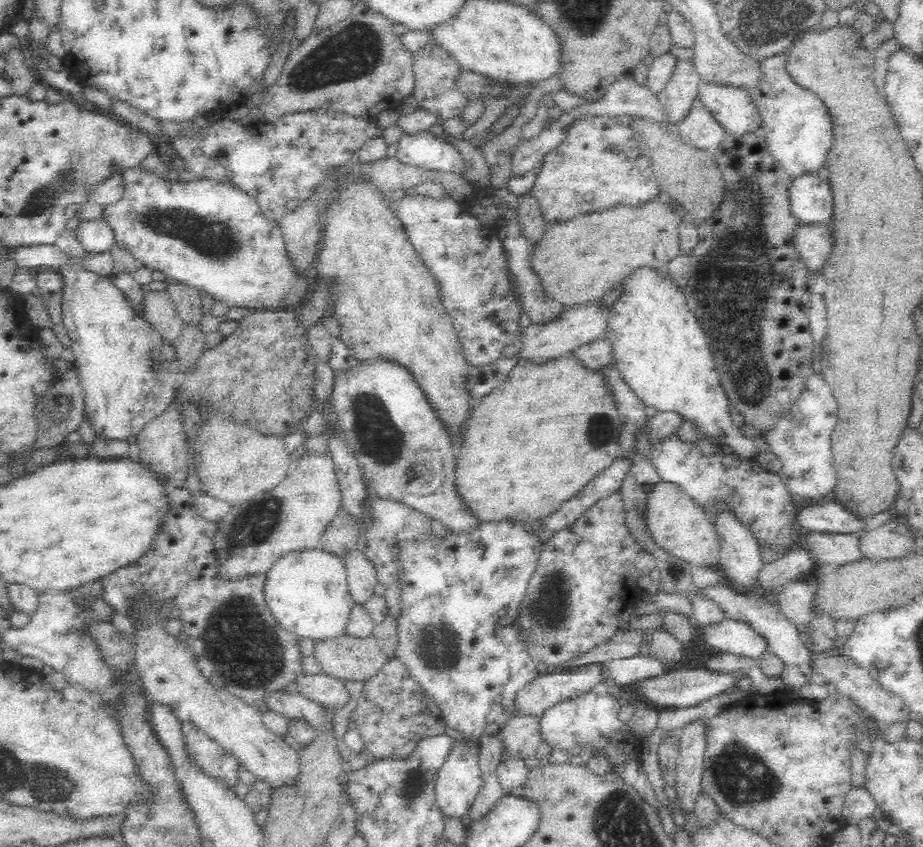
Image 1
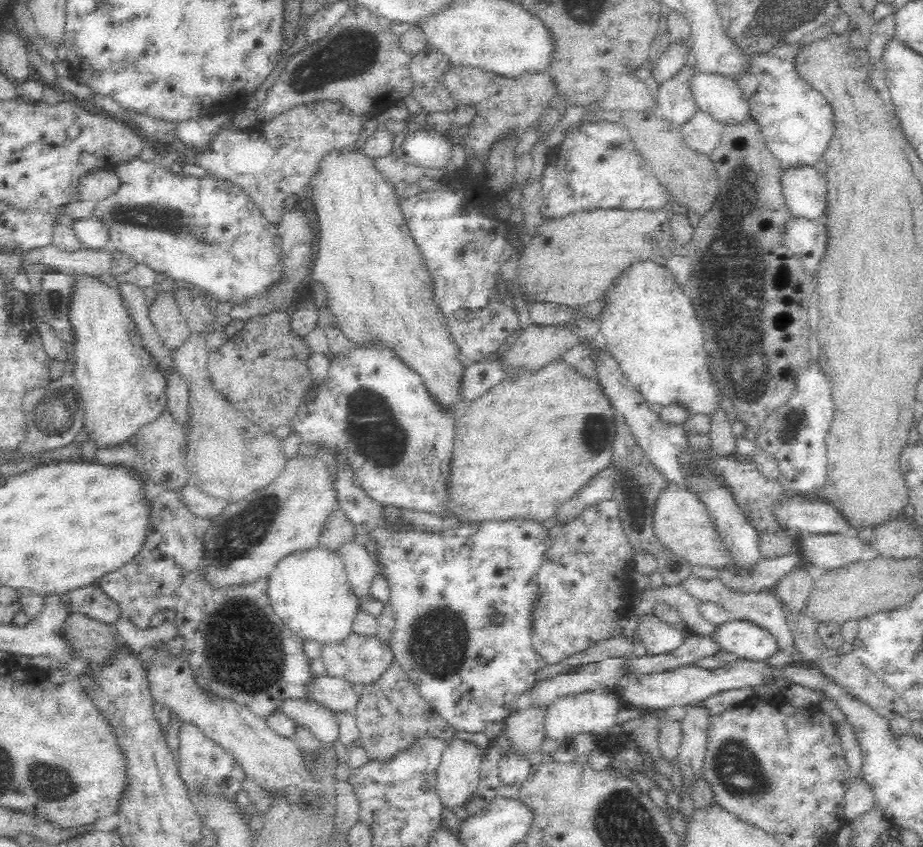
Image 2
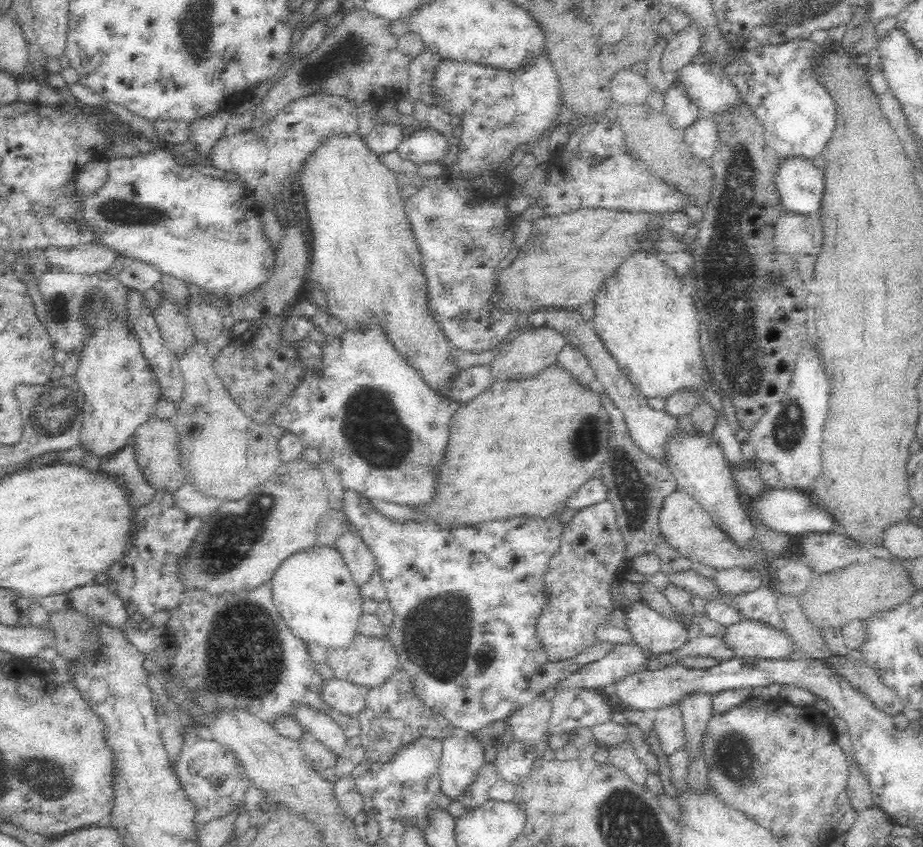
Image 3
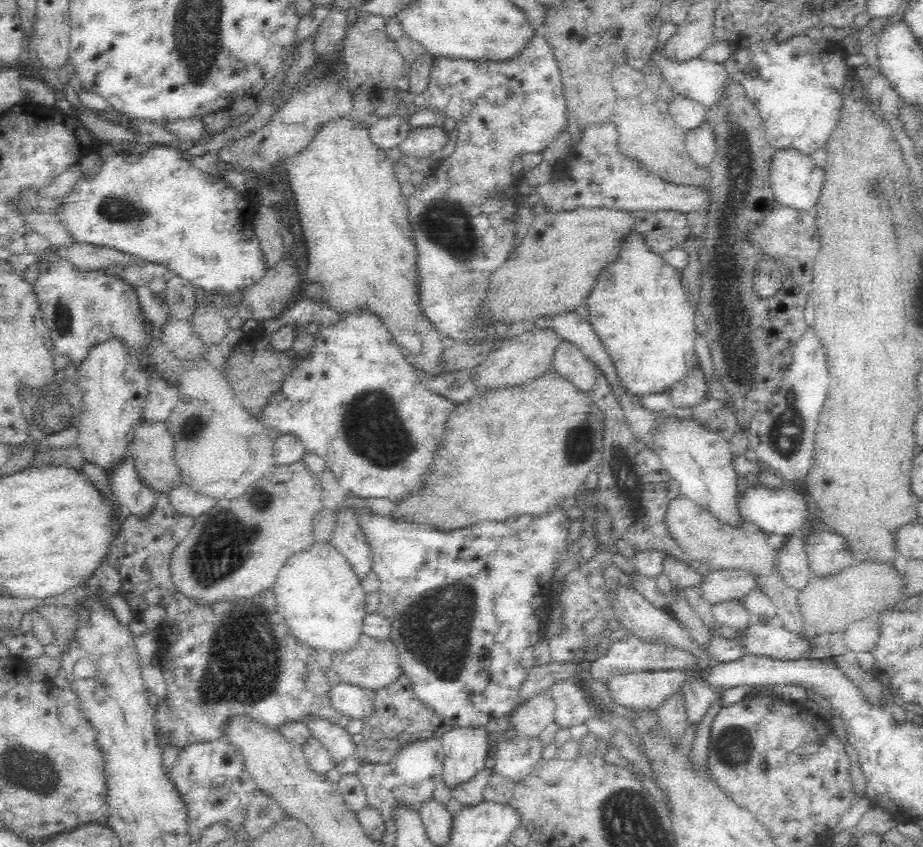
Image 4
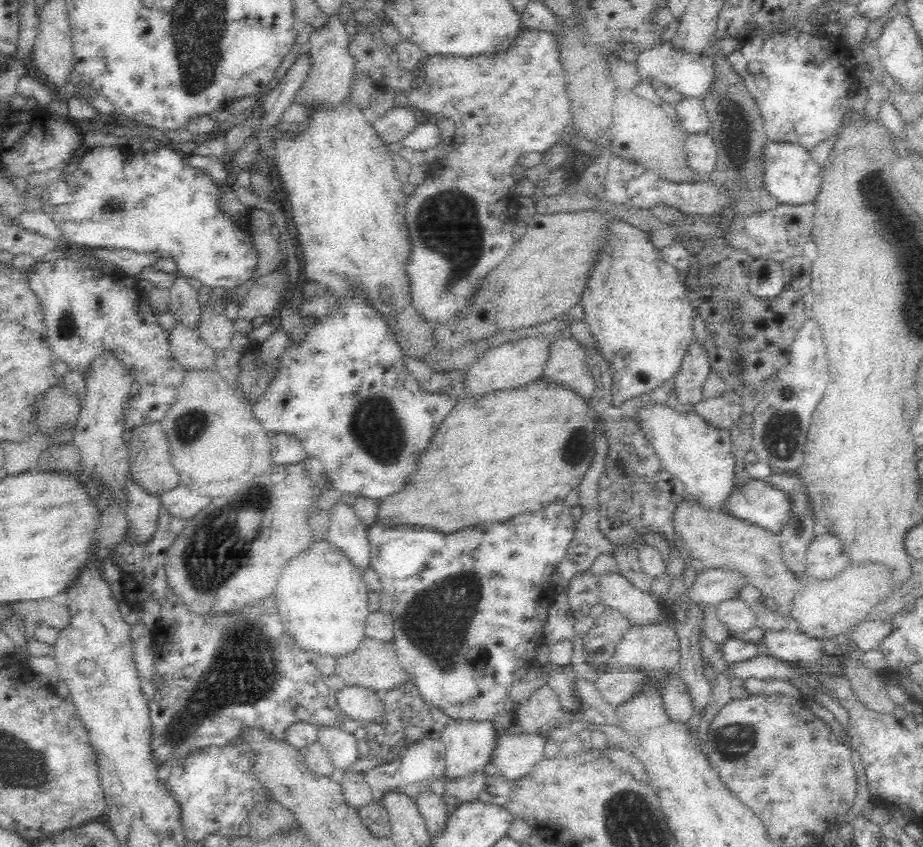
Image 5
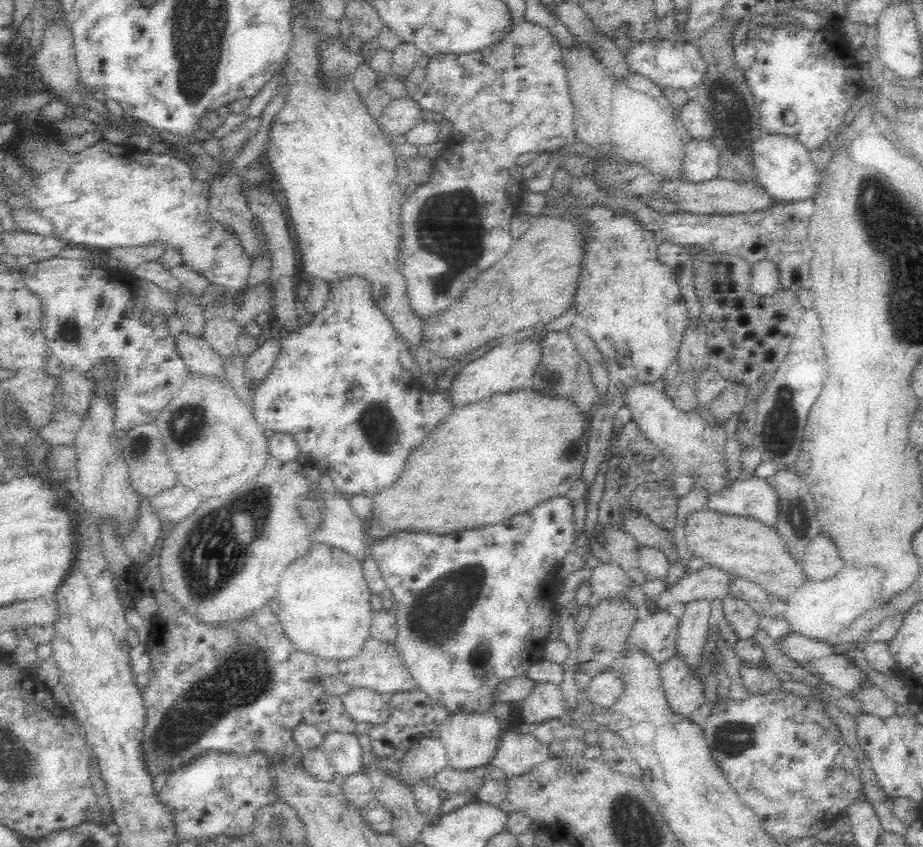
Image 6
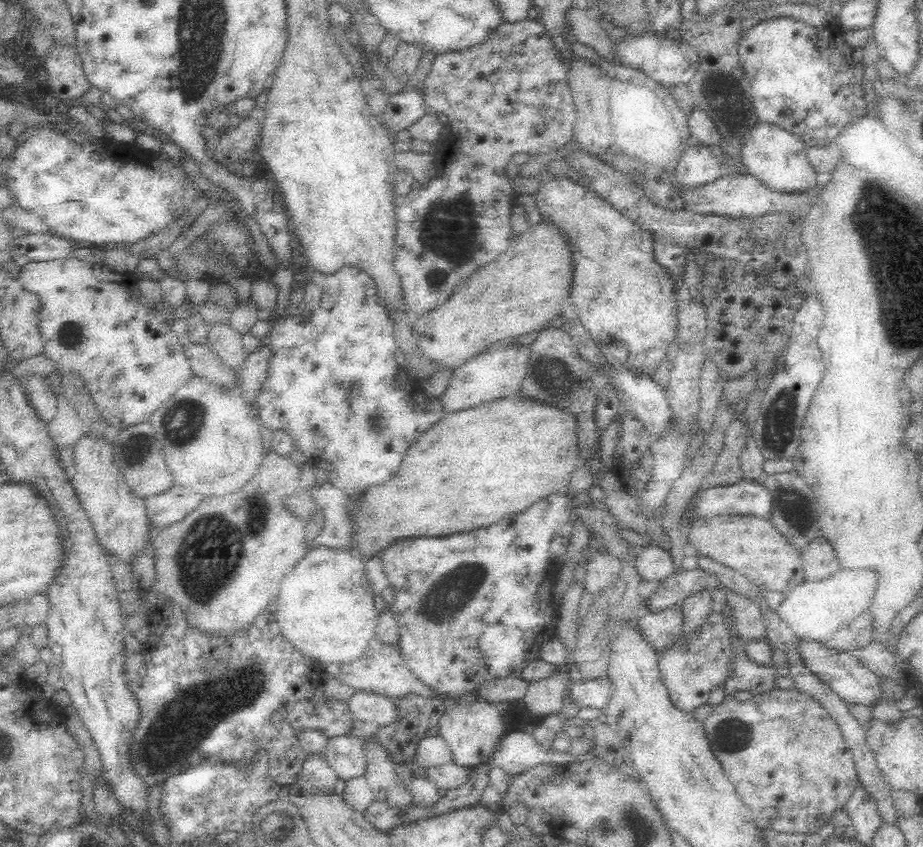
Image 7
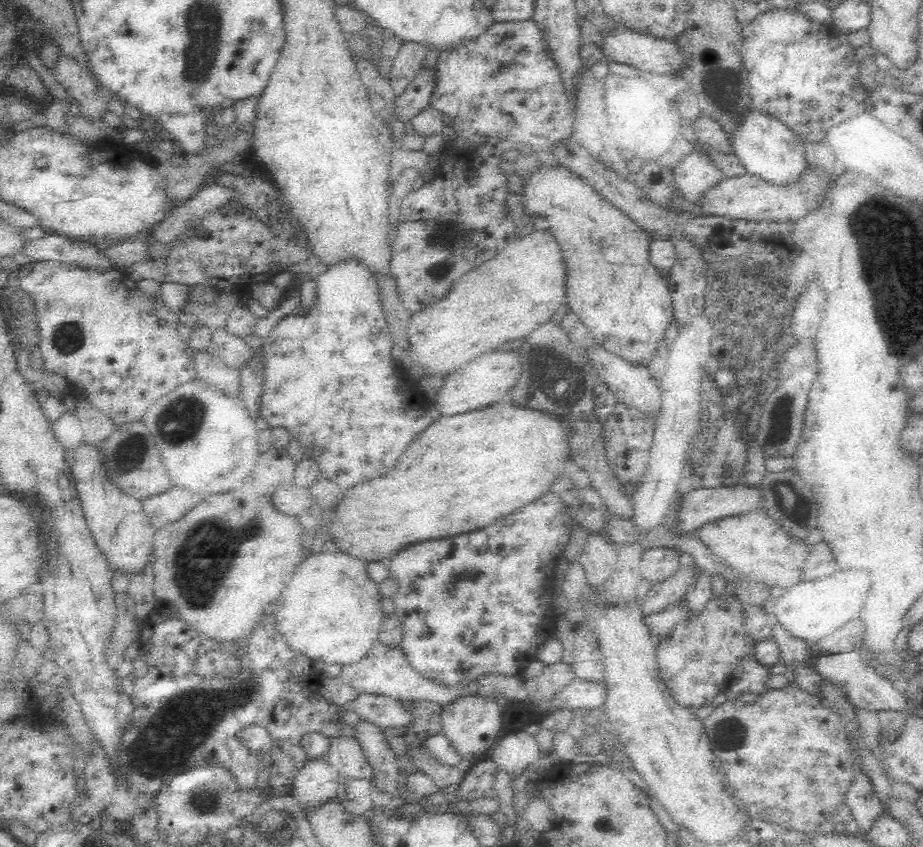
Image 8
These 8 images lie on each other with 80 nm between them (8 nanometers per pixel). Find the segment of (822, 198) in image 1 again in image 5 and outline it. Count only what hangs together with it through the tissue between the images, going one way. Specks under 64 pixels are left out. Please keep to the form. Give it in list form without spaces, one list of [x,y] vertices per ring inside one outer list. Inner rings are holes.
[[[767,138],[760,148],[758,158],[760,158],[764,170],[763,188],[770,195],[778,198],[780,204],[801,205],[811,209],[824,178],[811,151],[804,150],[800,144],[794,144],[794,142],[776,142],[776,140]]]

